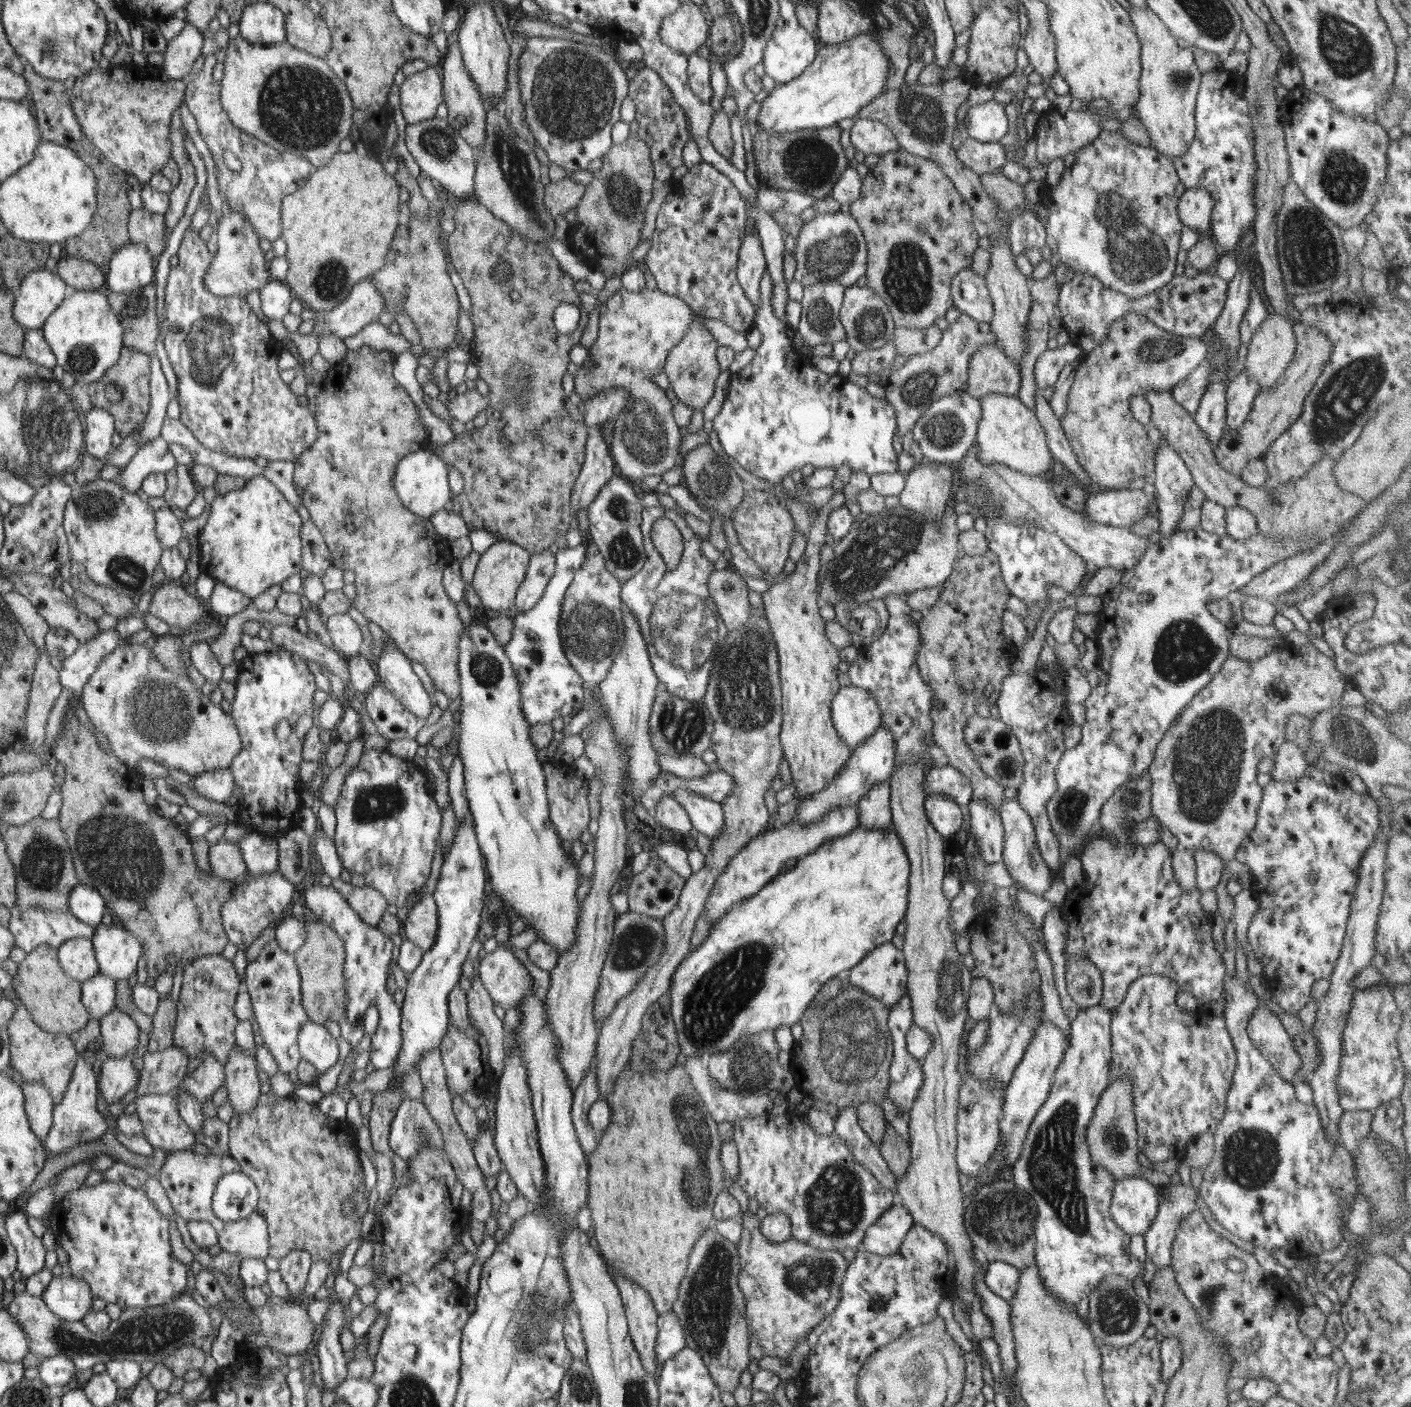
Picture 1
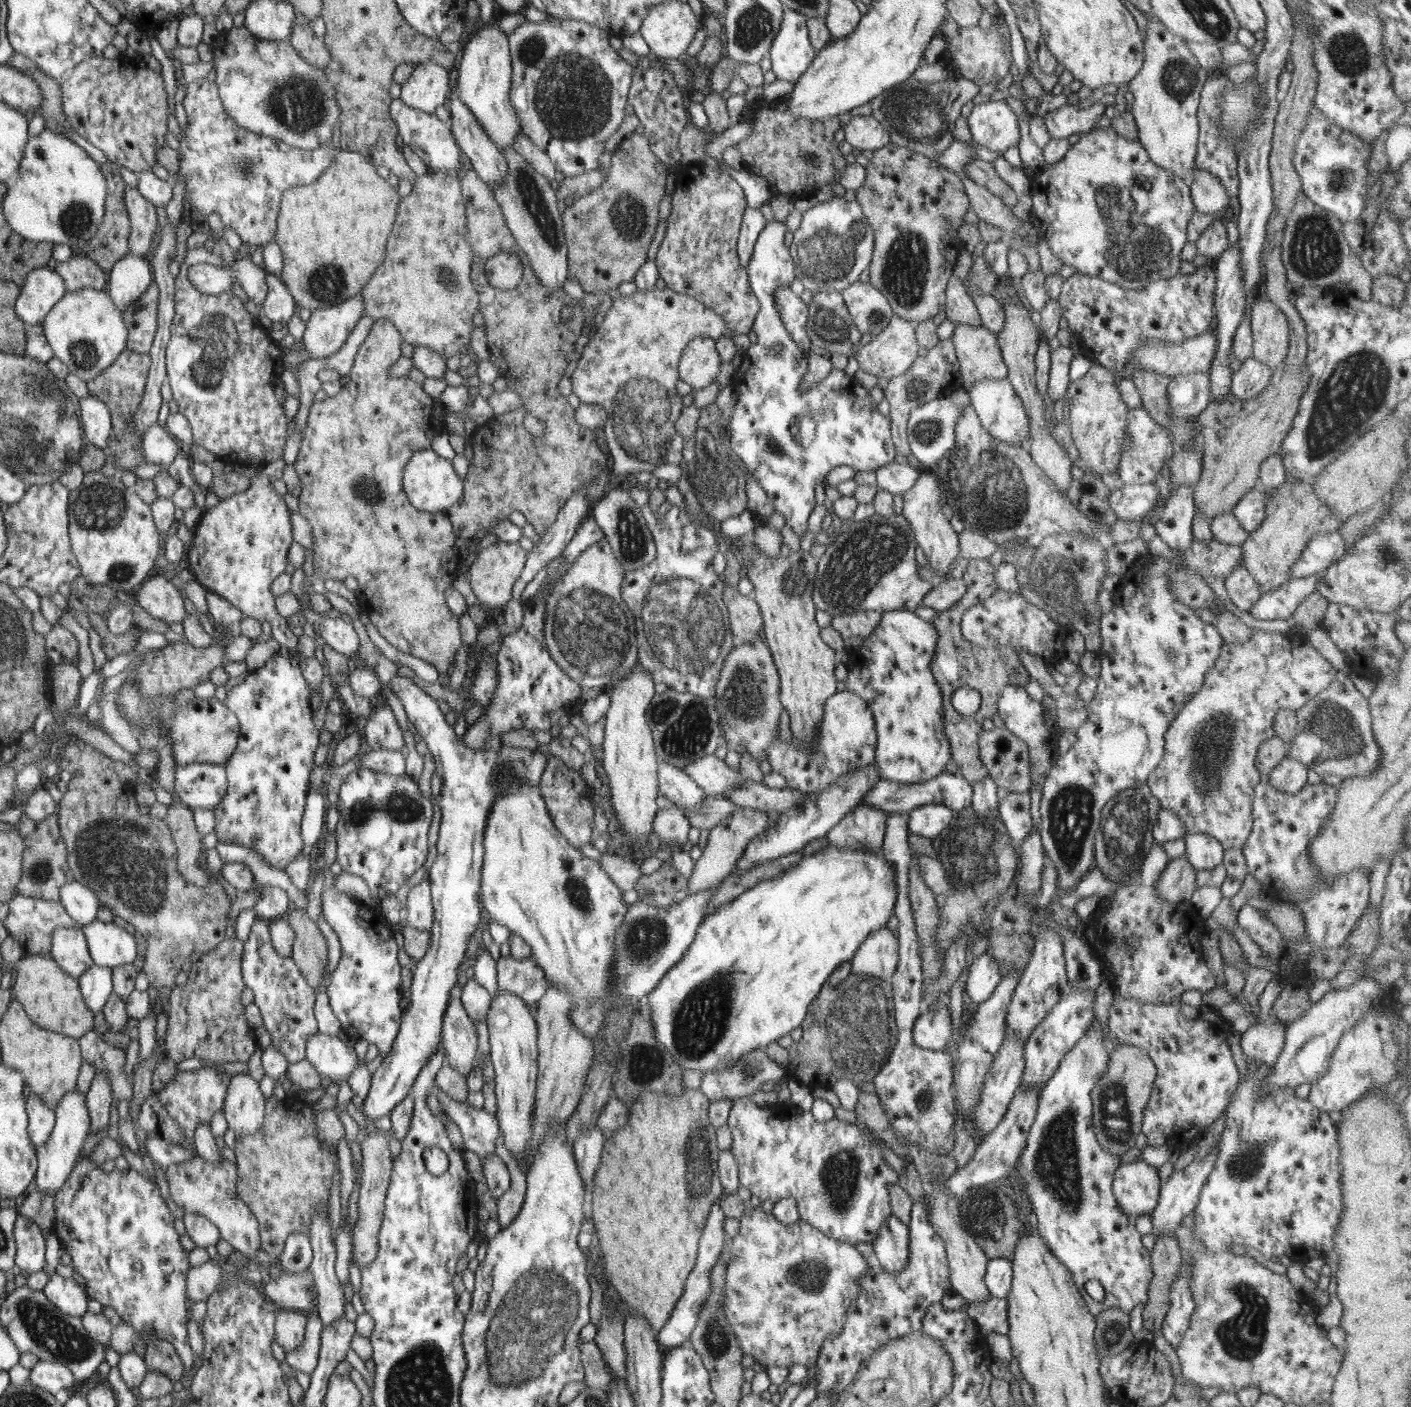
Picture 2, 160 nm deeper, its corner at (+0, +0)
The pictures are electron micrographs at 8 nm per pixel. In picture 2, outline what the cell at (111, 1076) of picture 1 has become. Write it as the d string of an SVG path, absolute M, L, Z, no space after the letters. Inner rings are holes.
M99 1072L86 1093L88 1114L92 1118L92 1128L89 1132L96 1132L106 1128L110 1119L110 1108L112 1108L112 1089L105 1072Z

